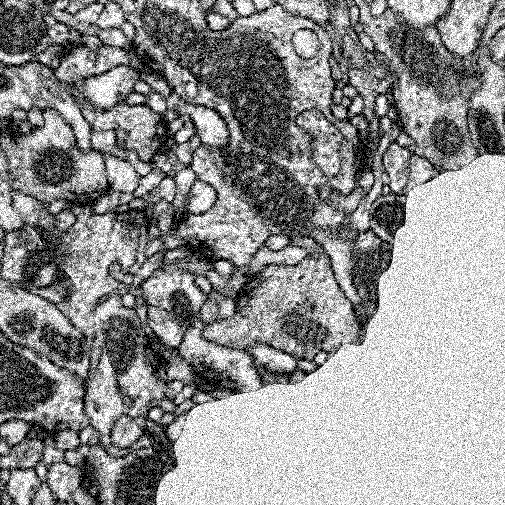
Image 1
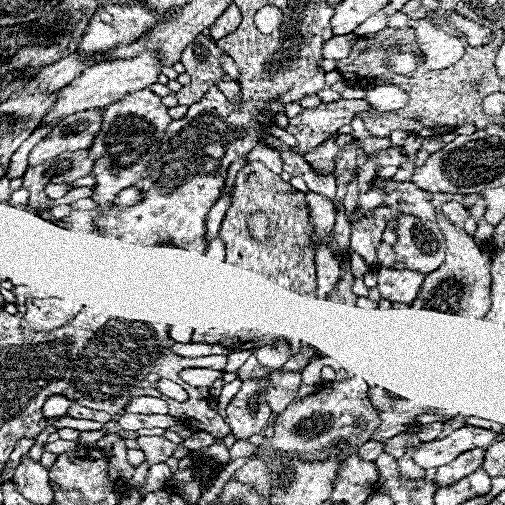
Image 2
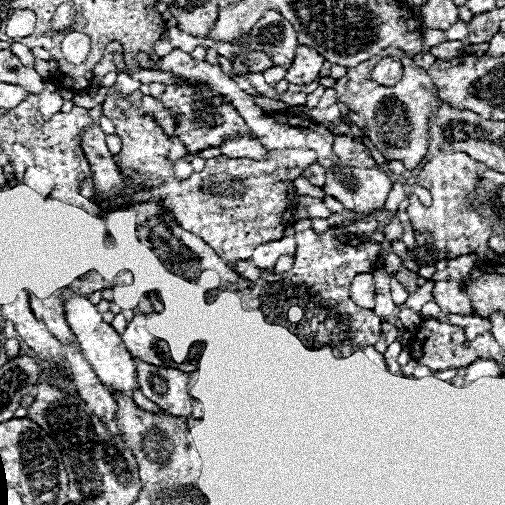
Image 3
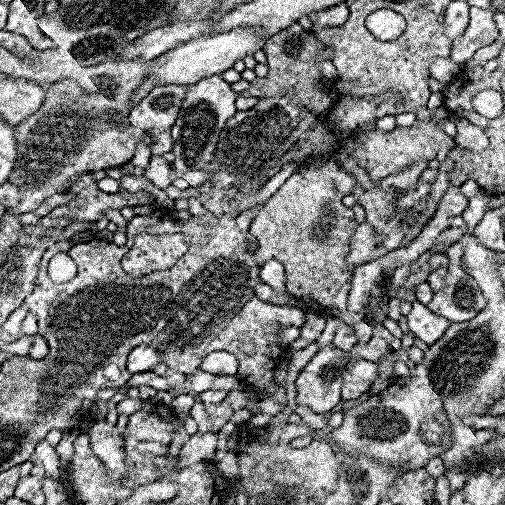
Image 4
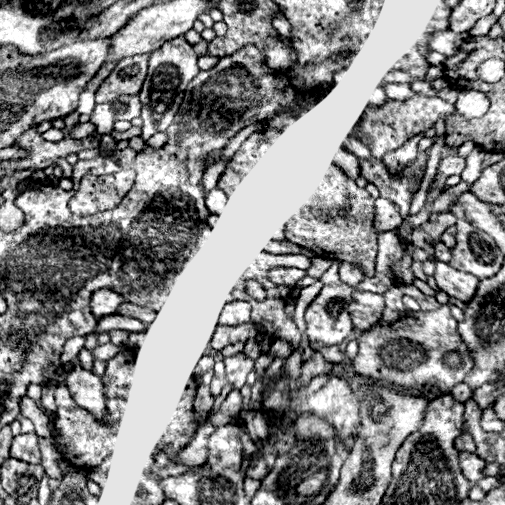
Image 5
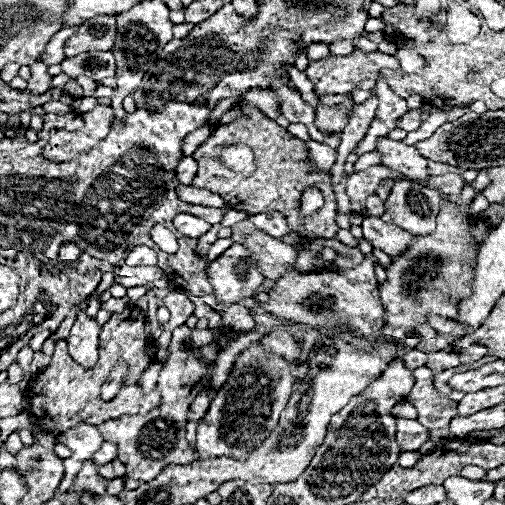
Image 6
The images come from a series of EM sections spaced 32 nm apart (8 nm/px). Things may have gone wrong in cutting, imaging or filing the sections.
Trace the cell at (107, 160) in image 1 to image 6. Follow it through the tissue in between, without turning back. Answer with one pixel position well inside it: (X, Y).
(180, 338)

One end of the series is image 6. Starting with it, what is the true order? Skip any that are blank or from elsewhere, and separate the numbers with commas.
6, 2, 5, 4, 3, 1

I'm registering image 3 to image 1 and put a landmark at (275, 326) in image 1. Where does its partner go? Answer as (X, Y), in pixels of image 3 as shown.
(253, 178)

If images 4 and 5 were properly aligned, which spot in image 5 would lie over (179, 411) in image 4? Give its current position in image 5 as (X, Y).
(202, 375)

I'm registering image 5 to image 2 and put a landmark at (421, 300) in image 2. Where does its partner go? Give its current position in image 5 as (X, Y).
(479, 303)

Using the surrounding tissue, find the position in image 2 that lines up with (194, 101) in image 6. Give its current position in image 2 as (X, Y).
(211, 171)

